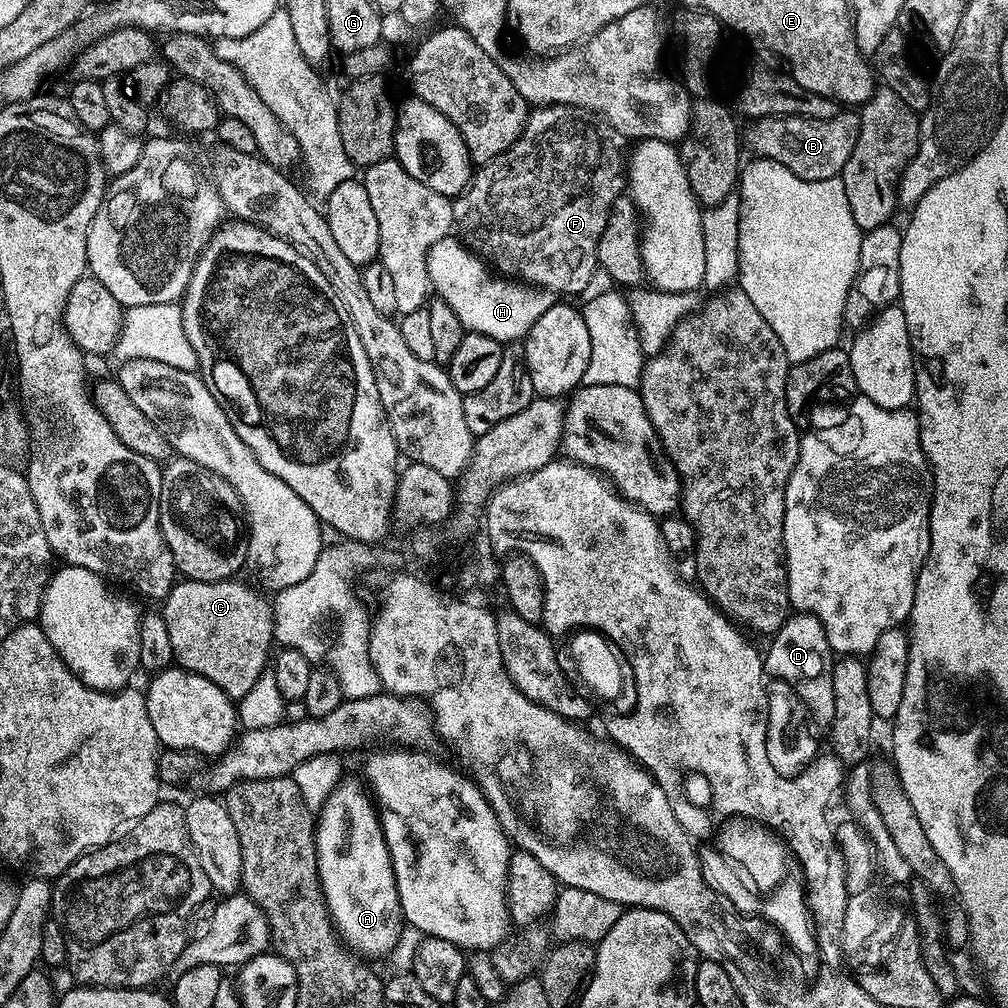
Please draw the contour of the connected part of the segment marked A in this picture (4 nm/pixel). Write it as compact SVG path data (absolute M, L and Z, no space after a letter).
M347 780L336 785L316 820L320 885L343 941L357 953L372 957L397 942L402 913L378 810L365 789L364 793Z

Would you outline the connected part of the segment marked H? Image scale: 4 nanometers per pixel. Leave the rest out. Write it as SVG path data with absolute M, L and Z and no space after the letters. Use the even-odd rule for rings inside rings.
M452 234L443 236L433 246L428 255L428 273L435 295L444 300L446 306L450 306L450 310L454 310L454 314L458 314L458 322L462 322L464 329L486 334L501 342L523 341L524 337L528 335L528 331L534 326L534 322L538 322L538 318L542 318L542 314L546 314L546 310L550 310L550 306L557 303L558 300L557 293L550 290L529 286L497 274Z

